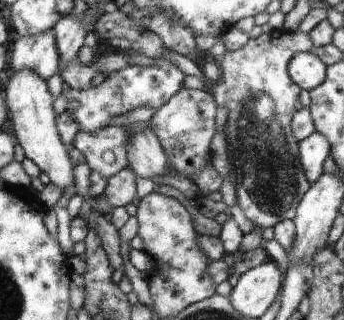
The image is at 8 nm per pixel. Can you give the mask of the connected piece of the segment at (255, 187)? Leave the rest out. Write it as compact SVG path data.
M271 30L259 35L257 39L250 39L247 45L238 51L225 51L221 62L217 63L220 78L209 85L216 105L229 109L225 135L231 163L231 182L237 192L236 203L243 210L245 219L261 230L273 228L284 220L293 220L296 208L310 187L298 159L299 142L294 139L290 127L295 113L303 108L300 103L302 90L291 80L288 66L298 52L310 52L313 49L314 45L306 32Z

